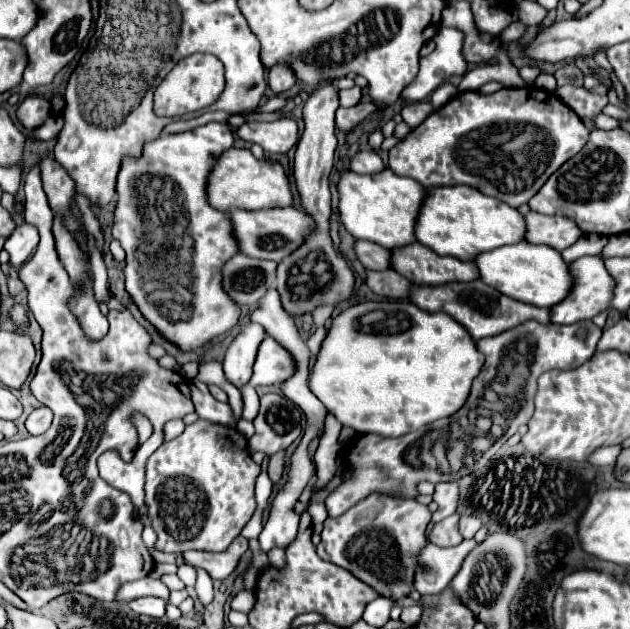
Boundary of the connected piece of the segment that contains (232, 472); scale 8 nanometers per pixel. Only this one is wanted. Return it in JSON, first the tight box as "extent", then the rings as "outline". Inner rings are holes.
{"extent":[146,420,260,554],"outline":[[[198,420],[186,426],[178,438],[164,442],[146,462],[146,506],[152,528],[158,536],[154,548],[174,554],[182,554],[186,550],[224,552],[256,510],[254,480],[258,474],[260,466],[250,456],[248,440],[236,428],[212,424],[206,420]],[[168,478],[184,478],[188,482],[164,482]]]}

